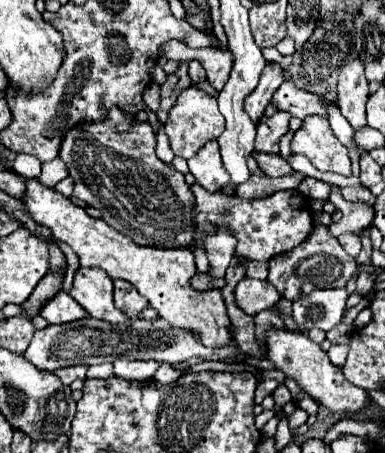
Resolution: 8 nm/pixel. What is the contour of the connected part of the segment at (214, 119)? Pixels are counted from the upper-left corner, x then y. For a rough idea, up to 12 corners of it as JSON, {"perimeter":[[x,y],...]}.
{"perimeter":[[197,86],[179,94],[165,124],[185,160],[219,138],[217,100]]}

